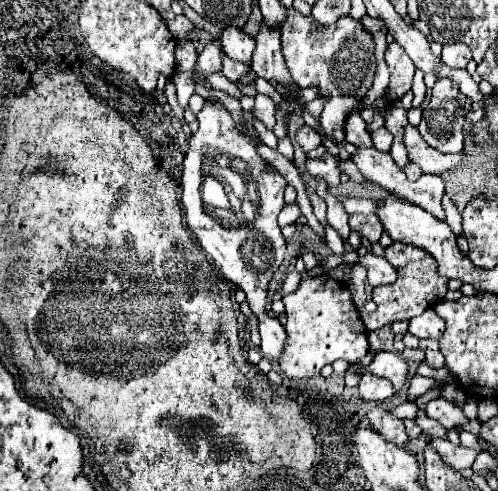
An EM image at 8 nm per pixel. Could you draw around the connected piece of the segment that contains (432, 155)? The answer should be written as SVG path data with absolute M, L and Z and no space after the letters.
M411 124L405 126L403 130L403 143L407 148L407 156L411 164L417 164L424 174L442 174L455 168L465 152L459 152L457 156L453 154L442 154L437 149L427 145L427 142L419 136L419 130Z

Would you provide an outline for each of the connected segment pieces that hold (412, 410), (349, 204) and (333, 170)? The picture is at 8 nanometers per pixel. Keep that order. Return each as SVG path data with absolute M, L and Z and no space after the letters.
M405 402L405 404L399 404L391 410L391 414L399 420L407 420L407 418L415 418L417 414L417 404L415 402Z
M343 198L341 200L347 214L371 214L377 210L375 200L365 200L365 198Z
M325 154L323 158L315 158L315 160L307 158L305 166L307 166L307 172L313 176L313 180L323 178L327 188L335 188L339 184L341 170L337 166L337 158L333 158L331 154Z

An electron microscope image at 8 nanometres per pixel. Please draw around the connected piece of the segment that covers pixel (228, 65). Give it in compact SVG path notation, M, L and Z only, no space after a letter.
M224 51L222 52L222 54L224 57L222 57L223 64L221 72L232 83L236 85L242 84L241 77L249 73L251 71L251 68L242 63L233 61L225 54Z

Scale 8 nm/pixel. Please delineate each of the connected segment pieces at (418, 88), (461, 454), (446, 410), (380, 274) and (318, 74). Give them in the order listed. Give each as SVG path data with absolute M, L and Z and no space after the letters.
M417 70L415 72L415 78L413 78L413 94L415 94L415 98L413 98L413 106L419 106L421 102L423 102L423 98L425 98L425 94L427 94L427 88L425 88L425 82L423 82L423 72L421 70Z
M429 440L433 444L433 450L439 452L439 456L445 460L445 464L449 464L453 470L461 470L461 468L471 468L475 462L477 452L469 450L465 446L453 446L449 440Z
M437 398L431 400L425 406L425 414L433 420L437 420L441 426L445 428L453 428L453 426L463 426L465 422L465 414L461 412L461 408L457 408L453 402L445 400L445 398Z
M373 252L359 256L359 264L363 264L367 268L367 280L371 282L371 286L391 284L397 278L395 268L383 256L375 256Z
M295 8L287 10L289 18L281 28L281 46L289 74L301 88L319 86L321 96L329 96L321 112L321 130L325 136L343 142L343 122L347 112L357 110L365 92L371 88L375 76L375 56L373 56L373 38L363 30L361 22L351 16L339 18L337 24L317 26L311 16L301 16Z

